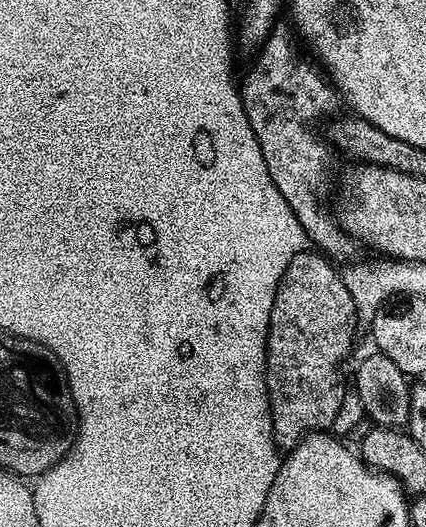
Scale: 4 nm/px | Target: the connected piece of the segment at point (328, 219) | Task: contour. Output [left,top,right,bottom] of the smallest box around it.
[241,26,357,262]

